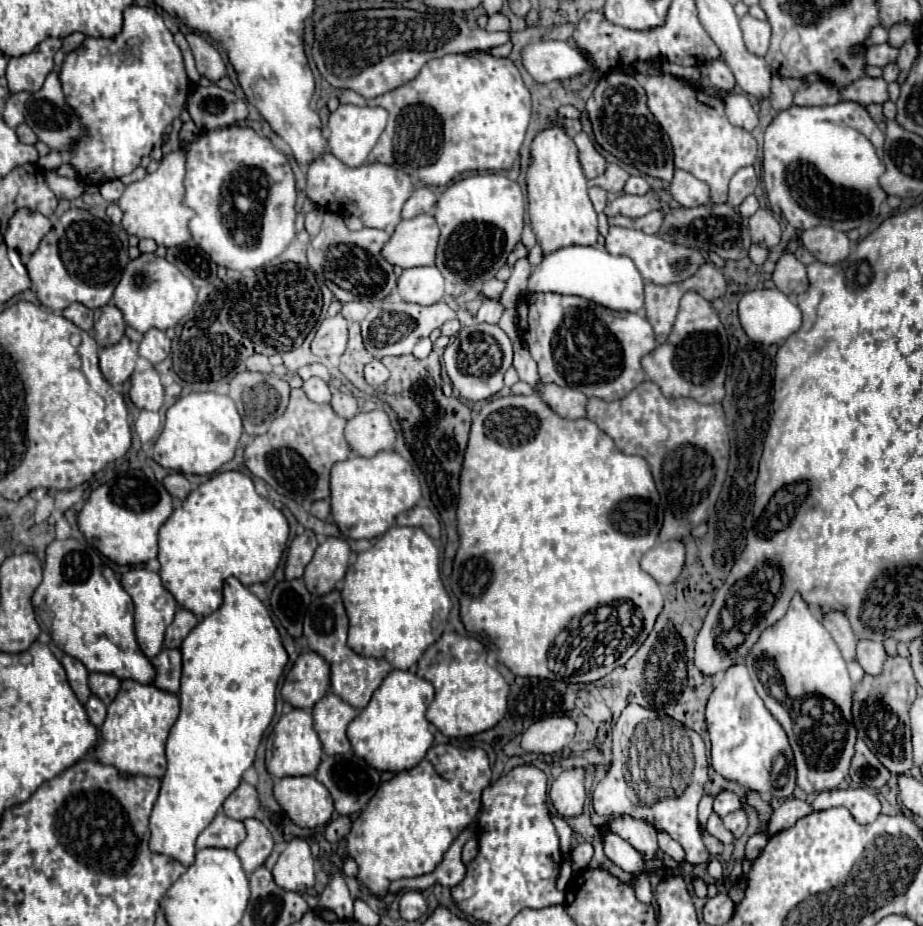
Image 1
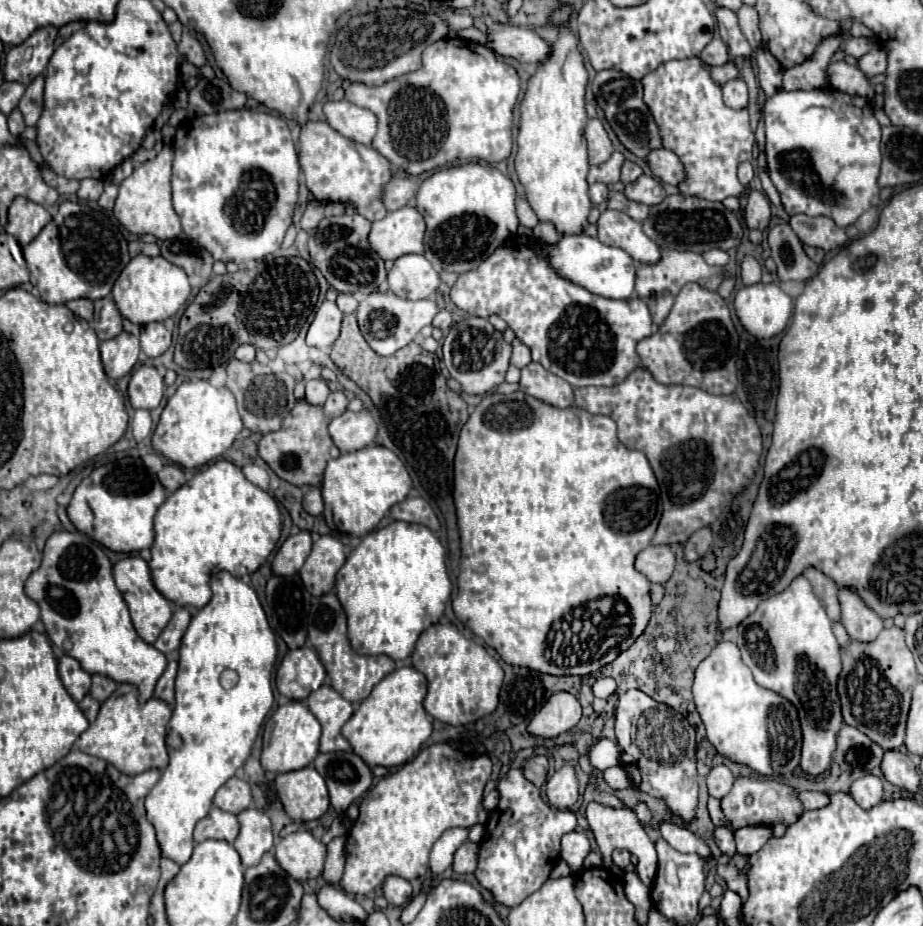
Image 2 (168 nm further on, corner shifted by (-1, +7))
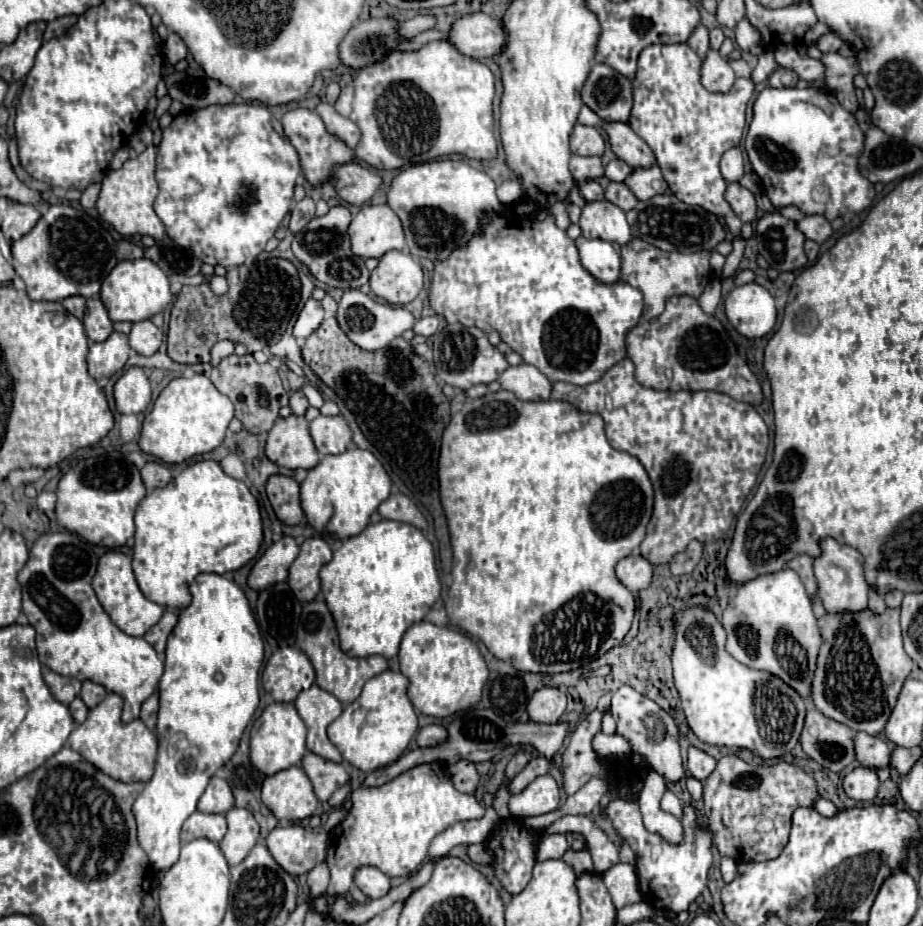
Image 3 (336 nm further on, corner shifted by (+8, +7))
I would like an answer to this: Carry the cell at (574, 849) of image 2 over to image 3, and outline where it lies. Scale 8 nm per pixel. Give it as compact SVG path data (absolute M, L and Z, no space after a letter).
M543 835L537 845L537 861L561 859L567 849L569 849L569 843L567 843L565 835L549 835L549 837Z

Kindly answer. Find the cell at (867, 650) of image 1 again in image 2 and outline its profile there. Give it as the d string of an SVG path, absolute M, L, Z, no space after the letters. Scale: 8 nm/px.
M840 587L838 589L838 601L840 601L840 621L846 627L848 635L858 641L874 641L878 633L882 631L882 617L874 613L854 589Z

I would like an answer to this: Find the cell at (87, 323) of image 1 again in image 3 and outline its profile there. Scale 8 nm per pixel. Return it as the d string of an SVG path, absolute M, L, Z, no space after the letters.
M75 295L75 297L67 297L67 299L61 301L61 305L63 305L63 307L65 307L73 317L83 319L83 311L85 311L85 297L79 297L79 295Z

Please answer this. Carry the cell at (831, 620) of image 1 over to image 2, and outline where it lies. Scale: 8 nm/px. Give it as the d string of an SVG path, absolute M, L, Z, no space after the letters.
M814 567L804 569L802 575L812 583L814 593L822 601L828 617L832 621L840 621L840 603L838 603L838 597L836 597L838 595L838 585L830 577L826 577L820 569L814 569Z

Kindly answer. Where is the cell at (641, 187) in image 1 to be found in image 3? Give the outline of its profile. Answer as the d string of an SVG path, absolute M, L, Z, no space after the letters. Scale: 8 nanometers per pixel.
M613 159L607 167L605 167L605 177L609 181L623 181L633 169L629 165L625 165L625 161L621 159Z

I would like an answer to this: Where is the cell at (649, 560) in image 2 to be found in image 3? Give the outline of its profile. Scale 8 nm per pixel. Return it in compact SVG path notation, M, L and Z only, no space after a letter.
M631 553L617 563L615 573L629 591L643 591L651 585L653 563L649 563L641 553Z

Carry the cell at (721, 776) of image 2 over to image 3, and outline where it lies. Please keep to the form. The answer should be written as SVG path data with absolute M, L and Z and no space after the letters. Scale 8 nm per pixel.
M691 747L691 749L689 749L689 763L687 763L687 767L689 767L689 771L691 771L691 775L693 775L695 779L705 781L705 779L715 771L717 761L715 761L713 757L709 757L707 753Z

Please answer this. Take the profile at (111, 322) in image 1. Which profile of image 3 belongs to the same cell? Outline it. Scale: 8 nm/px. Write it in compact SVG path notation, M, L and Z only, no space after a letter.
M99 297L87 299L87 313L85 313L83 325L91 341L105 341L113 333L113 323Z

